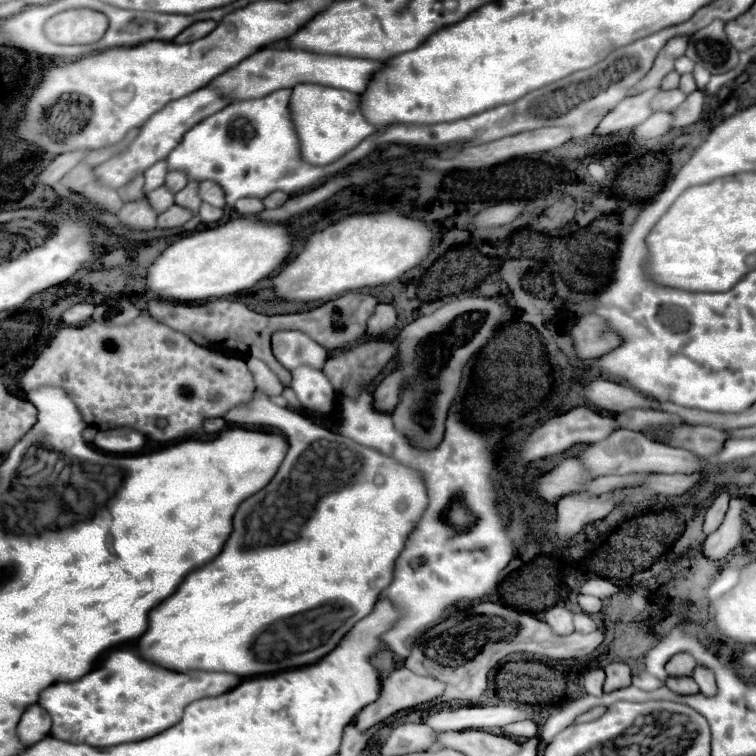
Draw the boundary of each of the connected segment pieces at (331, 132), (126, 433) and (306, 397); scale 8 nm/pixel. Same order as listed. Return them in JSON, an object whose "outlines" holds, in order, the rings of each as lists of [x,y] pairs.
{"outlines":[[[[298,84],[294,86],[290,108],[302,142],[302,156],[314,166],[338,160],[376,132],[376,126],[370,124],[360,110],[360,94],[348,90],[336,90],[320,84]]],[[[114,428],[98,432],[94,438],[94,446],[98,446],[104,452],[116,452],[116,454],[136,454],[144,448],[144,444],[146,438],[132,428]]],[[[298,366],[292,370],[290,386],[306,412],[314,416],[328,416],[328,412],[334,410],[336,394],[322,370],[316,370],[312,366]]]]}

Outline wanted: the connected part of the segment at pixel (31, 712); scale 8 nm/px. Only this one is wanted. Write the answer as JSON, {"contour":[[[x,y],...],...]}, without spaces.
{"contour":[[[34,704],[22,714],[22,720],[18,724],[18,736],[26,746],[32,746],[36,744],[36,740],[42,740],[50,734],[50,726],[50,714],[42,706]]]}

